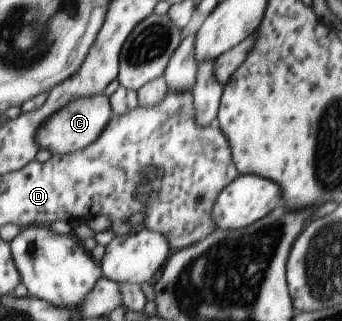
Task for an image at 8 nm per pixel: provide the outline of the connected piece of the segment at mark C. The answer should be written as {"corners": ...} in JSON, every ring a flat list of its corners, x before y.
{"corners":[[100,94,100,96,88,96,70,100,66,107,60,108,38,132,36,140,40,144,40,150,44,149,55,154,68,154,76,150,86,148,101,135,105,125,110,121,110,103,109,97]]}

